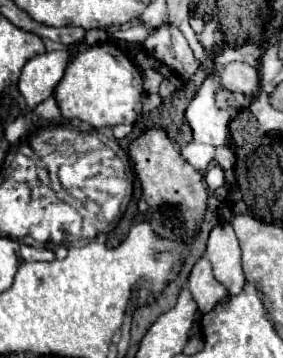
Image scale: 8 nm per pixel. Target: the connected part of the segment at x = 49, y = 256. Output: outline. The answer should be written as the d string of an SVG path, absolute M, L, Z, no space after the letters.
M20 245L18 254L24 261L54 261L54 251L38 249L30 245Z

